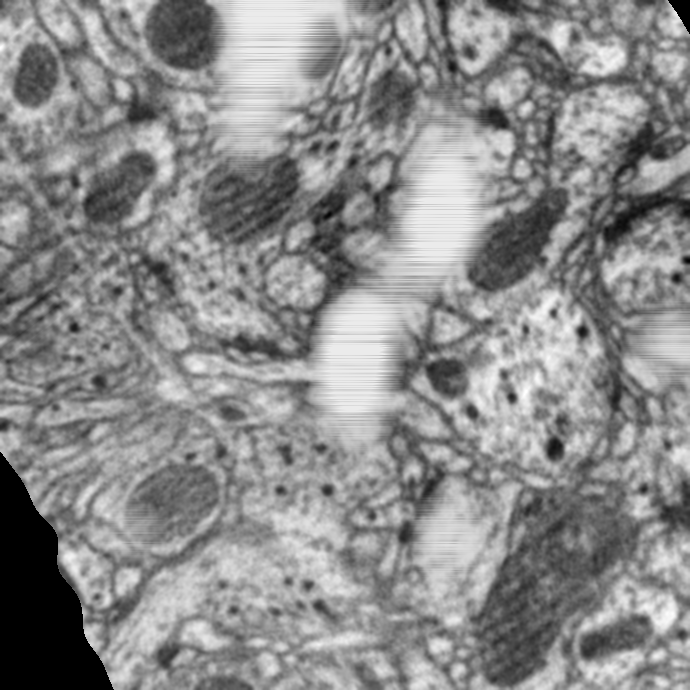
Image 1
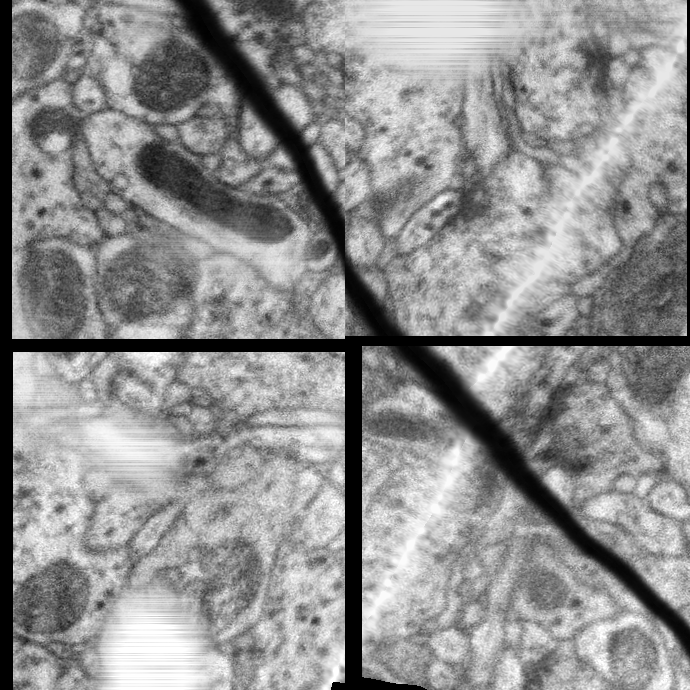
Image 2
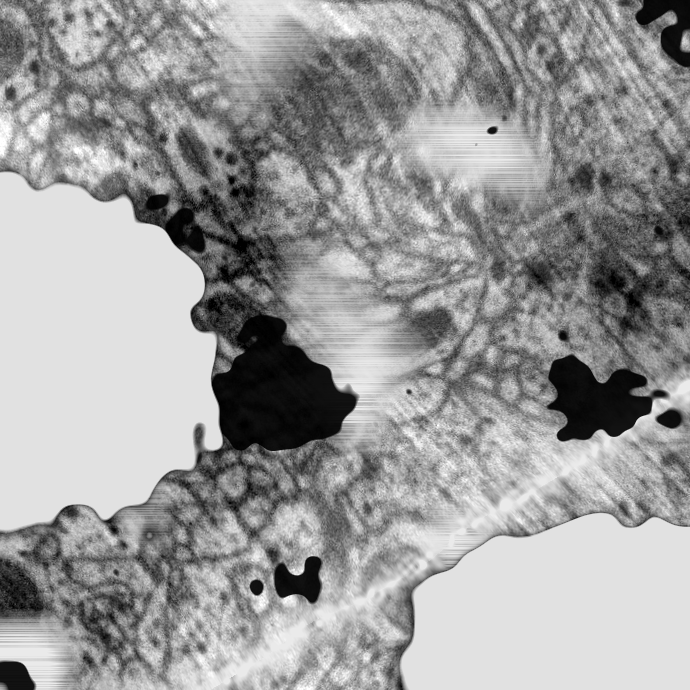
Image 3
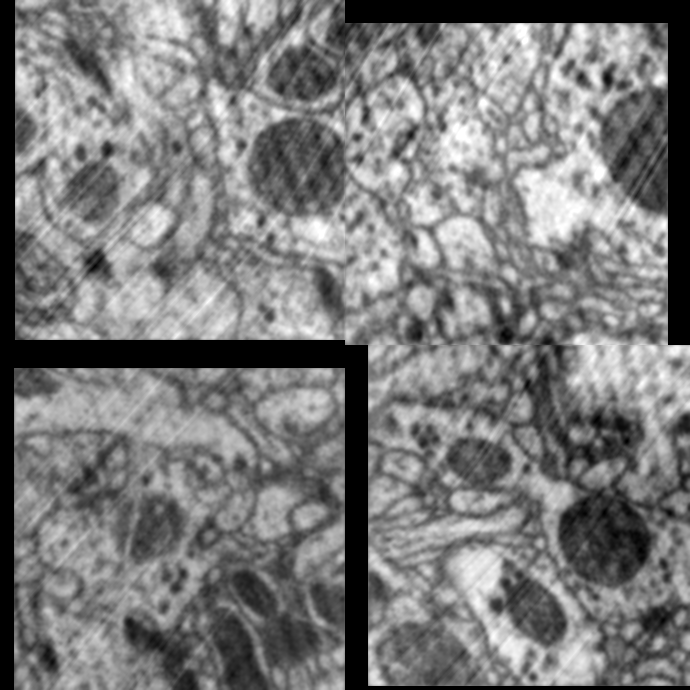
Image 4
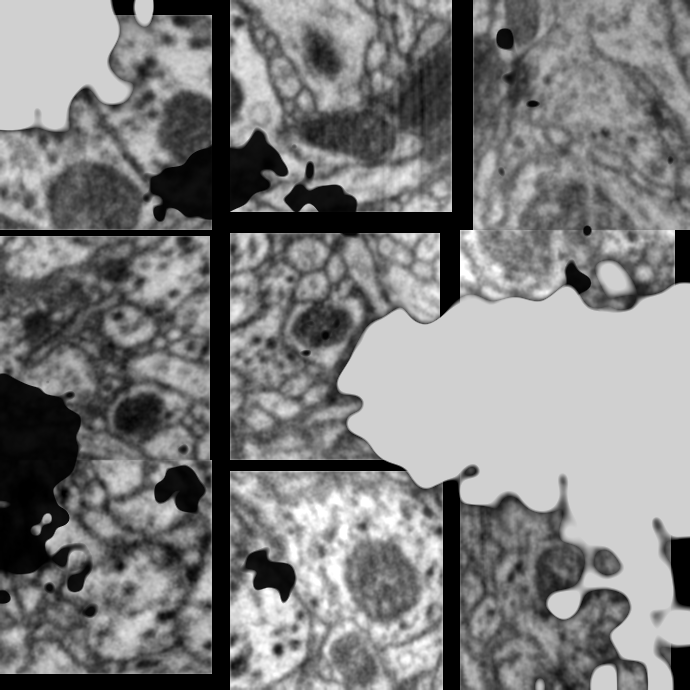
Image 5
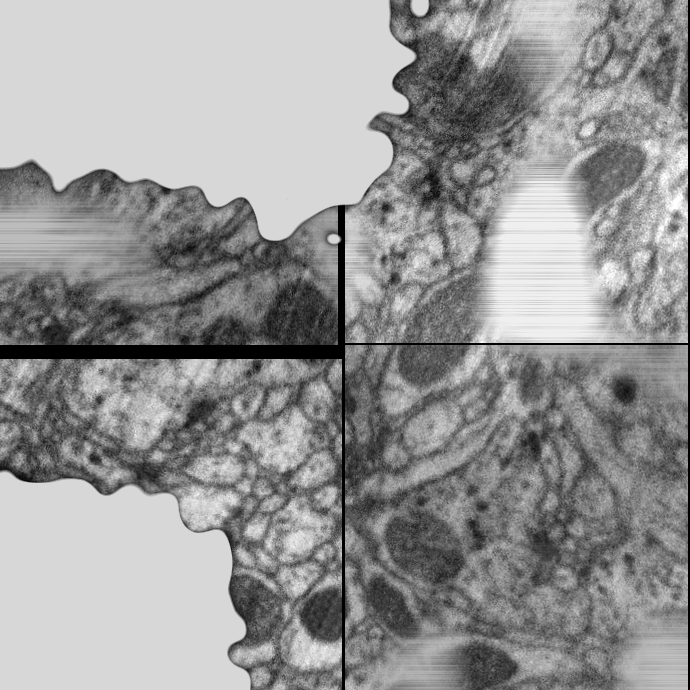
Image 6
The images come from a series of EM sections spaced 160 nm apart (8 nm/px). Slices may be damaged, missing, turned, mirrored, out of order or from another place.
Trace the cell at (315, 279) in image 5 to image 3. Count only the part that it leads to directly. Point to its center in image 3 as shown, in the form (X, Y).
(303, 332)

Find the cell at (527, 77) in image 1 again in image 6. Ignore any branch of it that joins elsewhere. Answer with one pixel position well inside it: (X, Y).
(221, 471)

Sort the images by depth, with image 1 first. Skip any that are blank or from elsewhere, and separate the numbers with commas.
1, 6, 2, 3, 4, 5

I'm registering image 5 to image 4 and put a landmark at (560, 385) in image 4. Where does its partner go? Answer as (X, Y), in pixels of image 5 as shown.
(100, 349)

